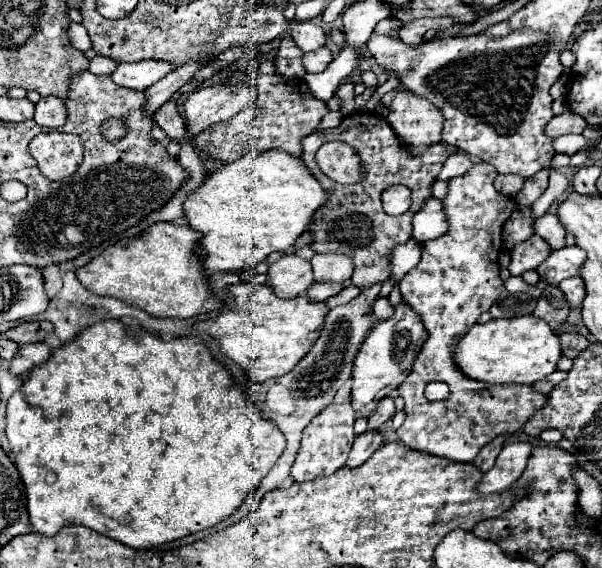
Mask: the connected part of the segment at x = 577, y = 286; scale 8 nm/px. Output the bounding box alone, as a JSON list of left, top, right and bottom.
[559,276,585,308]

